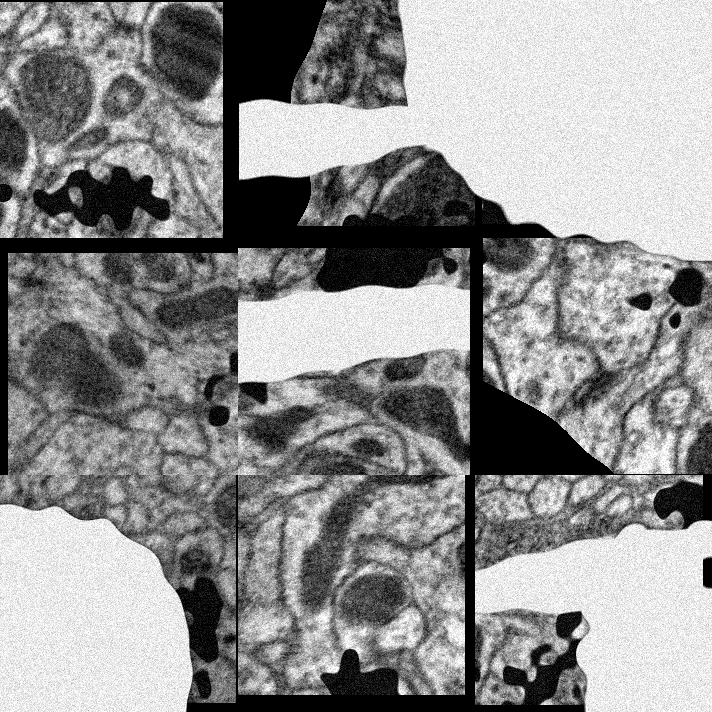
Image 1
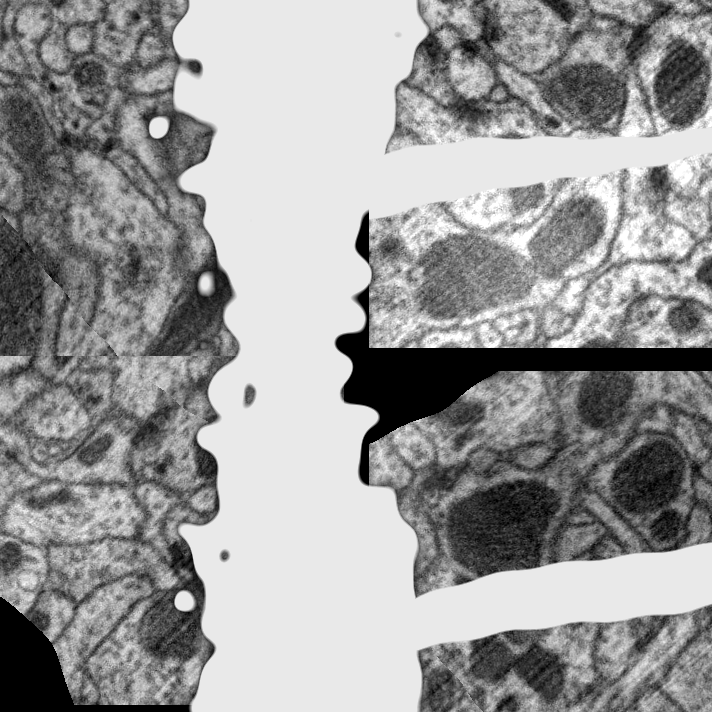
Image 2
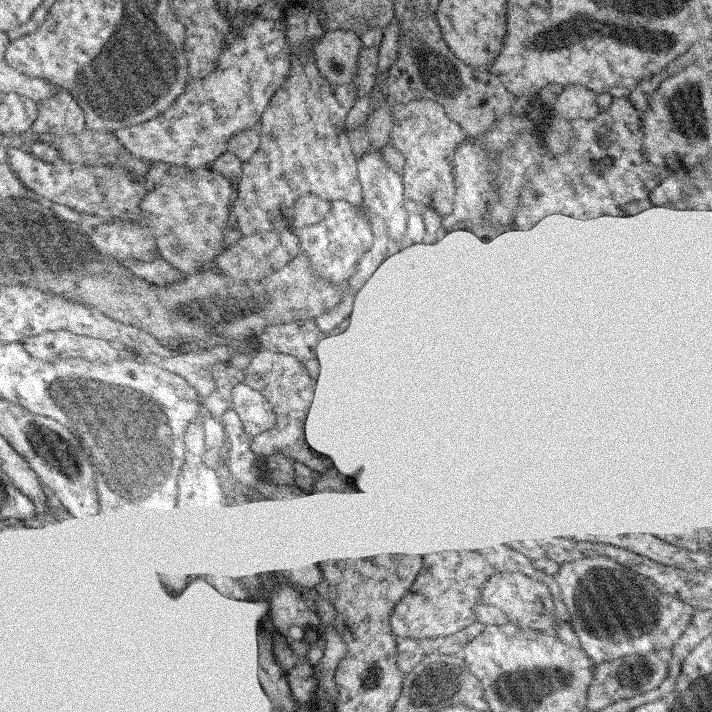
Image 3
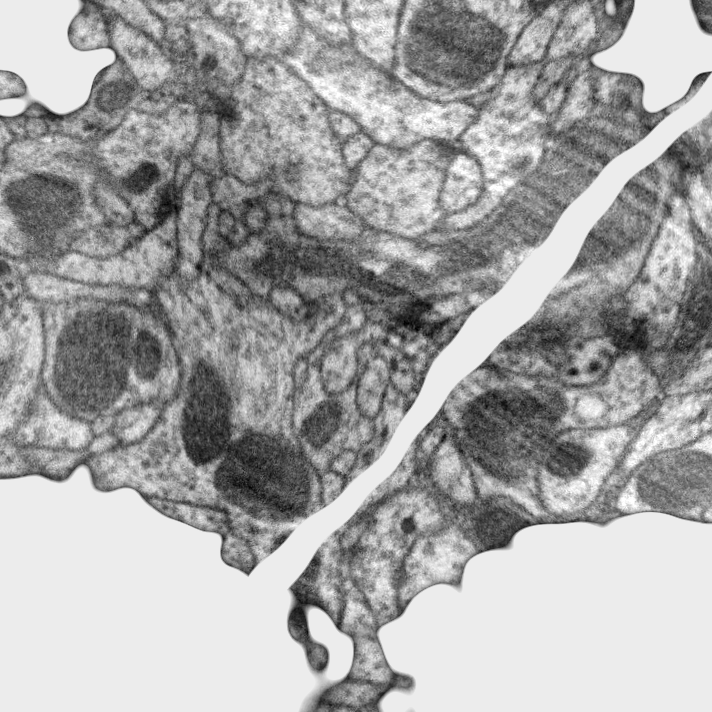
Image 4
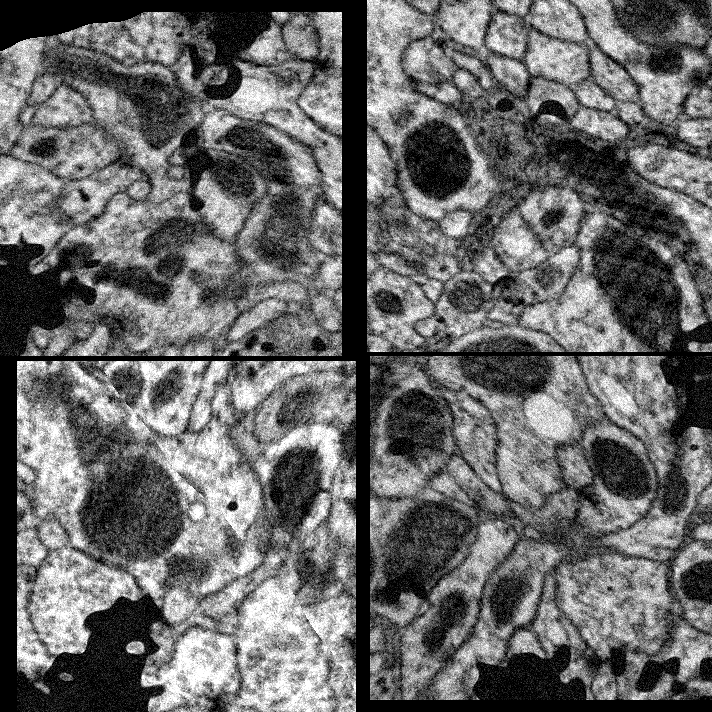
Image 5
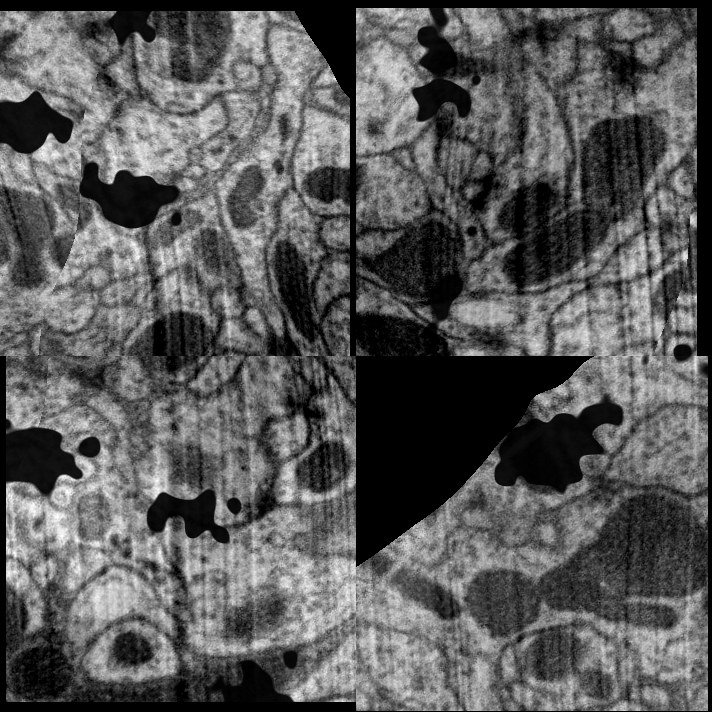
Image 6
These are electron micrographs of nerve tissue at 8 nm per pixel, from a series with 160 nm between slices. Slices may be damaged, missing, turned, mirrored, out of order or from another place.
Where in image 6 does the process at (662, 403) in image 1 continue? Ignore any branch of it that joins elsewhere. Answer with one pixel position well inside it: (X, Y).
(340, 234)

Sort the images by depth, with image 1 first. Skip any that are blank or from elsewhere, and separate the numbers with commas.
1, 5, 6, 2, 4, 3

